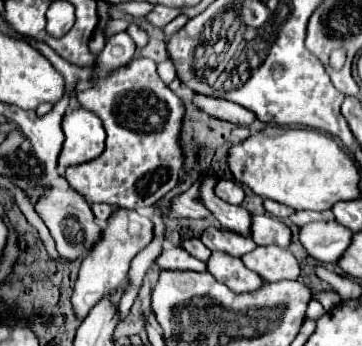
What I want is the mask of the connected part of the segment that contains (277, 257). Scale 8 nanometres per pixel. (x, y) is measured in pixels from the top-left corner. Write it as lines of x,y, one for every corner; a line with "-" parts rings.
257,246
241,260
249,270
257,272
265,282
297,280
301,272
297,258
289,250
279,246

